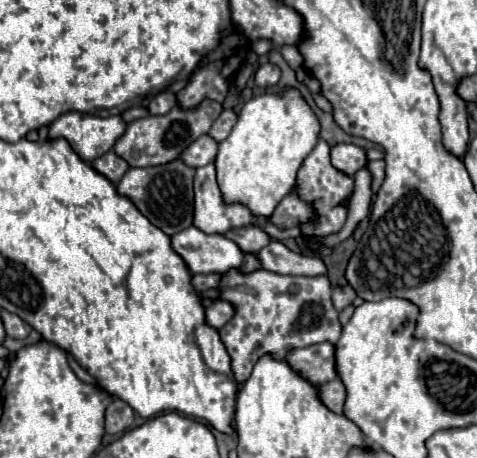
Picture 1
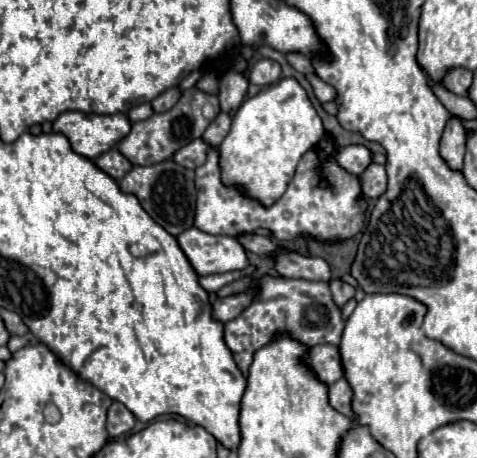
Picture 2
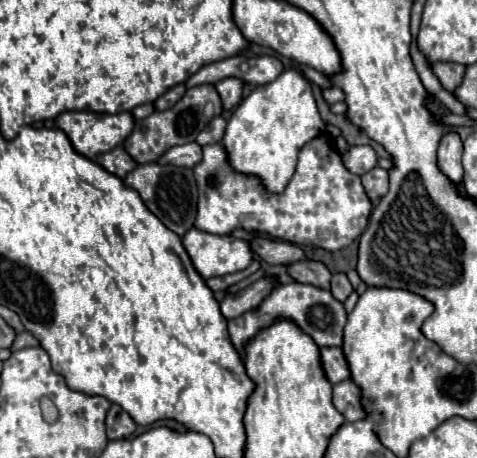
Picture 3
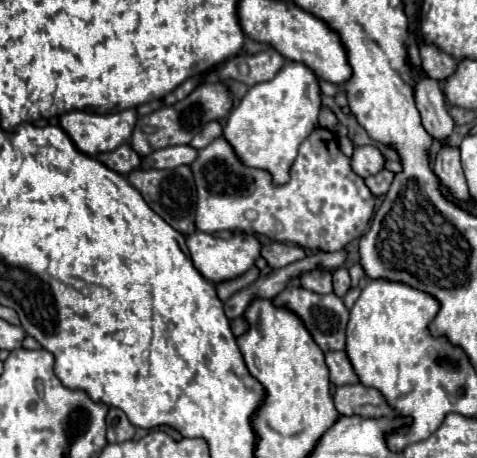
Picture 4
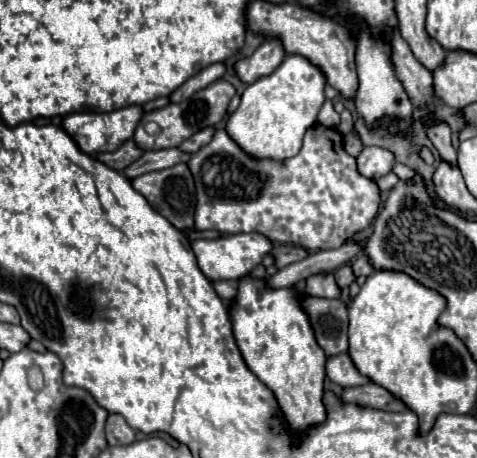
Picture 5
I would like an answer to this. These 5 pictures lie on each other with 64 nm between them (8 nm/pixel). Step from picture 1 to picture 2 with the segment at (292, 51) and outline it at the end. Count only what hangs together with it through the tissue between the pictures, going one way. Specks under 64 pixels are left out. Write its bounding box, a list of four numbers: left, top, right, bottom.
[286,52,315,74]

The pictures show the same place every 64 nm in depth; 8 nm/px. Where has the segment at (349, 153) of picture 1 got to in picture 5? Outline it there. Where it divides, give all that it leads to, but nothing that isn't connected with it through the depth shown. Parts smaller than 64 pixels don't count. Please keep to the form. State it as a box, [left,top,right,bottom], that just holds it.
[356,146,394,178]

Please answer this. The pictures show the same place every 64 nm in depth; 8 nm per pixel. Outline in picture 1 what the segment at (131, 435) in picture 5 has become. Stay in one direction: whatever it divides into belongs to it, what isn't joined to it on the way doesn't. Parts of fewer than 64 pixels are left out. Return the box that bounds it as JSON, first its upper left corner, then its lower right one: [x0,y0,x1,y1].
[106,398,134,434]

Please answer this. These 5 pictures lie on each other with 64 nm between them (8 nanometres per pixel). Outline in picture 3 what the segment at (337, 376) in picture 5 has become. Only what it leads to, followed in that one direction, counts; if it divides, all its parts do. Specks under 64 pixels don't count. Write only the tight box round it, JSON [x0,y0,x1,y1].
[320,346,350,384]

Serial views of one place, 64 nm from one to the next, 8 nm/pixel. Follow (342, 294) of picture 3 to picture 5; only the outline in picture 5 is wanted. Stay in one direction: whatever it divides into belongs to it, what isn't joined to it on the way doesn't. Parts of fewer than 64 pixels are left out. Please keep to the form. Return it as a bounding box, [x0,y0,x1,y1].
[334,266,354,290]

